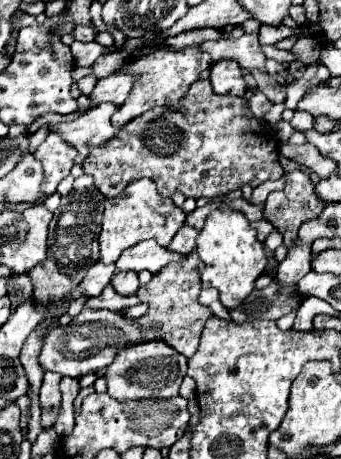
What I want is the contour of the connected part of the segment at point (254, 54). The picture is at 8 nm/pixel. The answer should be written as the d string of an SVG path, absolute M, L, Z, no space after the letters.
M244 34L238 40L232 38L222 38L222 40L210 40L202 44L202 50L206 50L212 60L220 60L220 58L234 58L240 66L244 66L246 70L258 68L264 70L264 62L266 56L262 52L262 46L258 42L258 34Z

